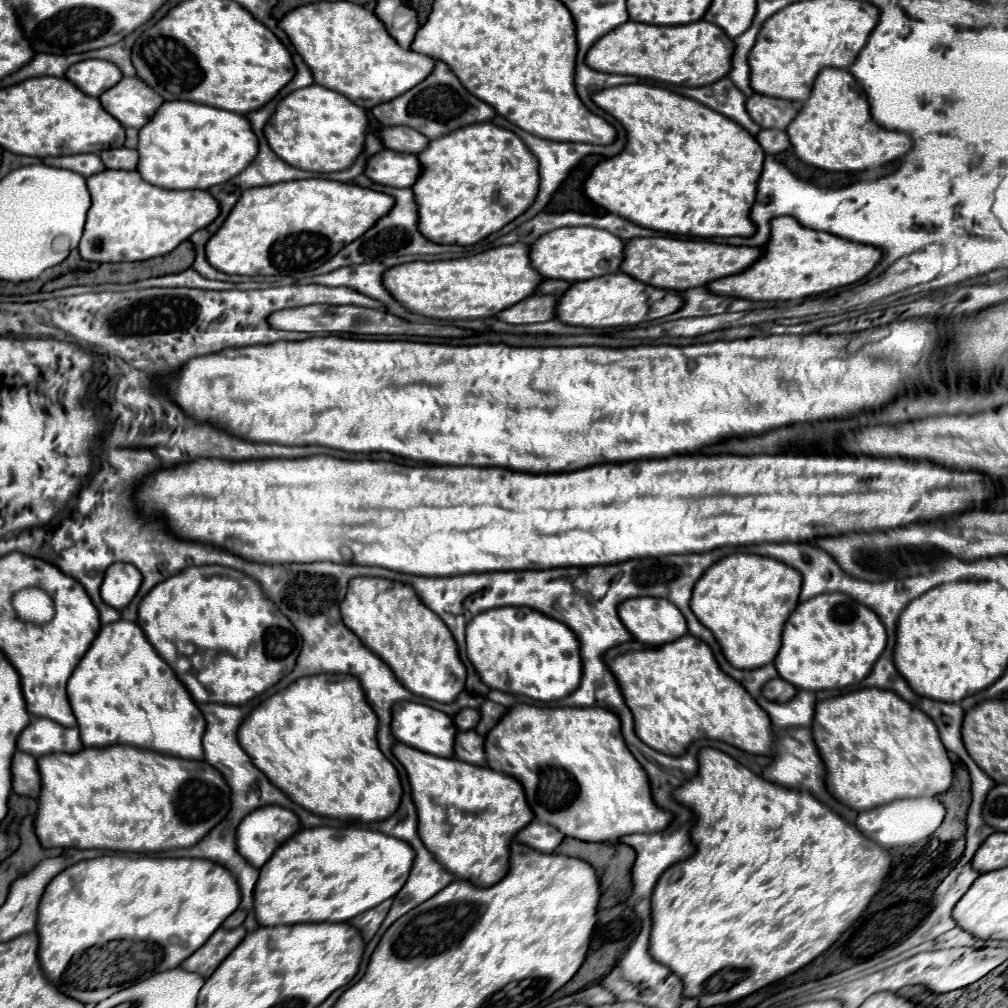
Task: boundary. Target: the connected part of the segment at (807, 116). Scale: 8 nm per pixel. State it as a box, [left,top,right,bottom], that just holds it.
[786,69,912,171]

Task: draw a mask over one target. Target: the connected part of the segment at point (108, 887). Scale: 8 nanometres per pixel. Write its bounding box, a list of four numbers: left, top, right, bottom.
[36,855,238,1003]

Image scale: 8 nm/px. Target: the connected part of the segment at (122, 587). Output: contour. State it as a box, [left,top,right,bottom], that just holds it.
[100,563,142,611]

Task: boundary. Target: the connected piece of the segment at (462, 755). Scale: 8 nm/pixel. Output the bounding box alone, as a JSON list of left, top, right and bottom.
[454,731,486,765]

